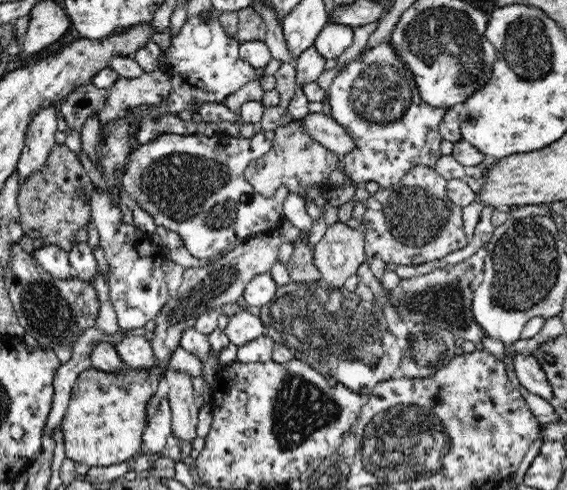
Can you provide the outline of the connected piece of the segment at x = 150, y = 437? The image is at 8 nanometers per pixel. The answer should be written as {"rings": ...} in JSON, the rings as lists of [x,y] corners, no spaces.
{"rings":[[[164,381],[159,382],[157,393],[161,396],[160,407],[152,417],[149,417],[146,431],[143,432],[144,444],[141,451],[160,455],[166,445],[168,435],[172,432],[172,414],[168,398],[166,398],[167,384]]]}

